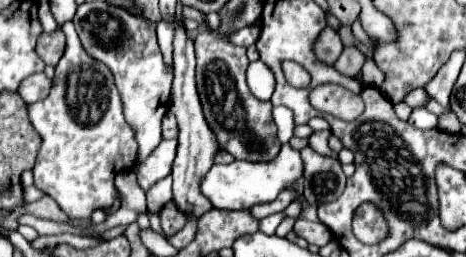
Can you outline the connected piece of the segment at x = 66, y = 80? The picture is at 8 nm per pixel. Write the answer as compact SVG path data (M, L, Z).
M71 23L63 25L63 31L67 31L67 47L61 61L55 67L53 89L47 99L27 105L29 121L43 139L43 145L33 169L33 177L35 177L35 187L51 195L69 219L89 219L93 209L109 207L115 201L113 179L119 171L129 171L135 165L137 141L133 137L133 129L129 129L123 117L119 93L115 89L111 71L103 63L95 61L85 53Z

